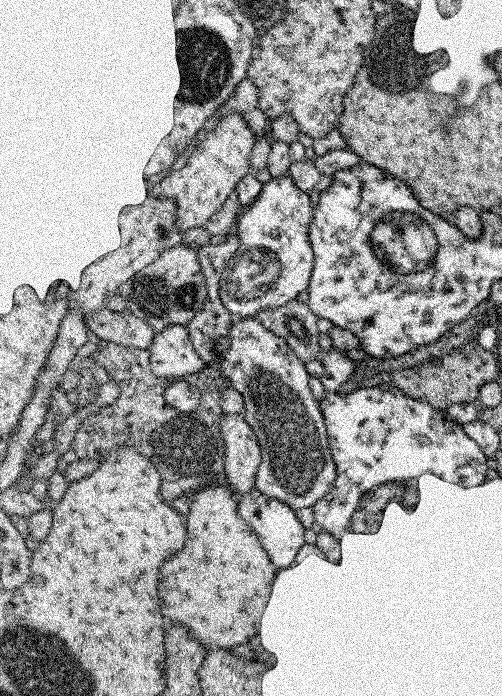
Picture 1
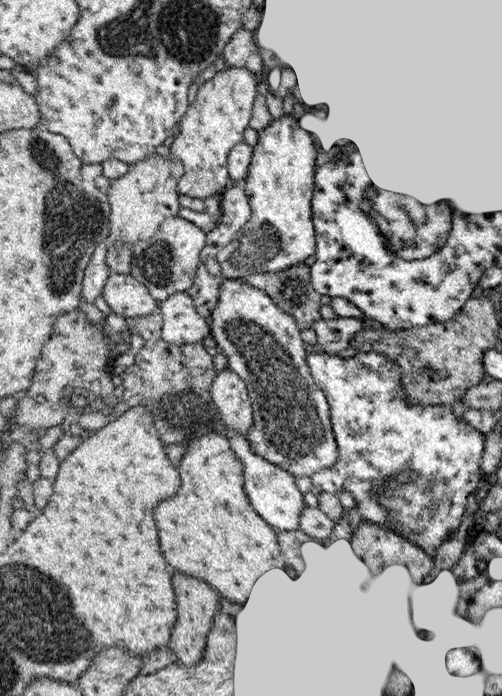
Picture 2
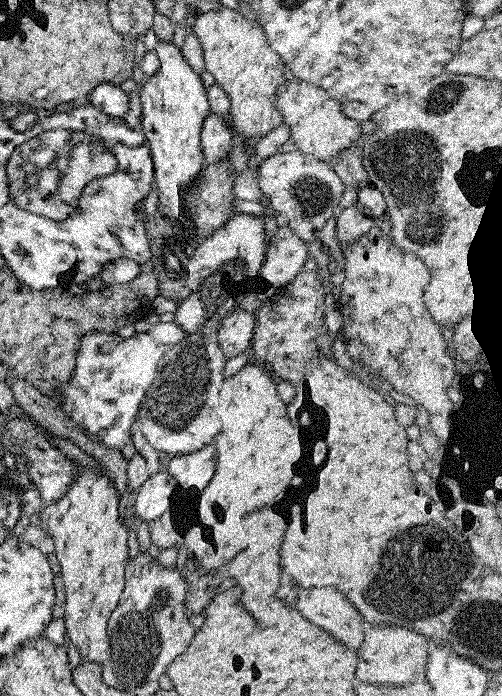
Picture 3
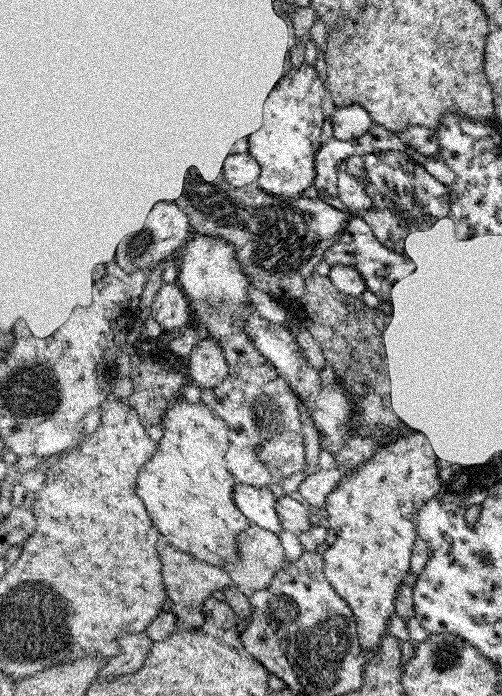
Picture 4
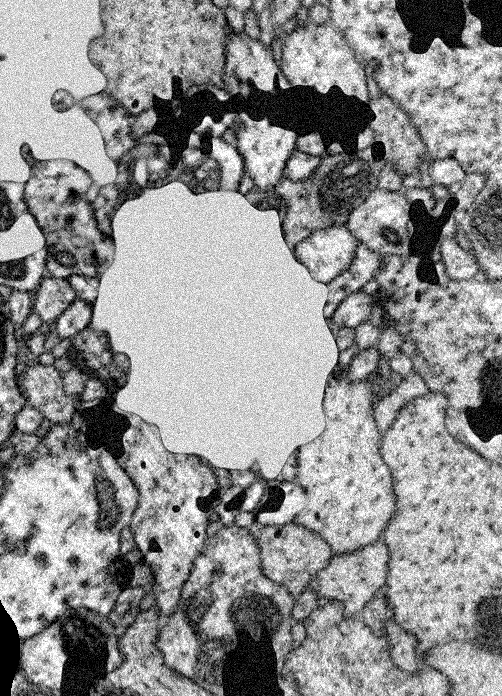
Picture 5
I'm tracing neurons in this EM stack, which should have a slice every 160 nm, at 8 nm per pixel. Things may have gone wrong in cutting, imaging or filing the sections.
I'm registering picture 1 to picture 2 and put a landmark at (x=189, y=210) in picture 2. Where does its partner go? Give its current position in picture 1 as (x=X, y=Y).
(x=184, y=237)

